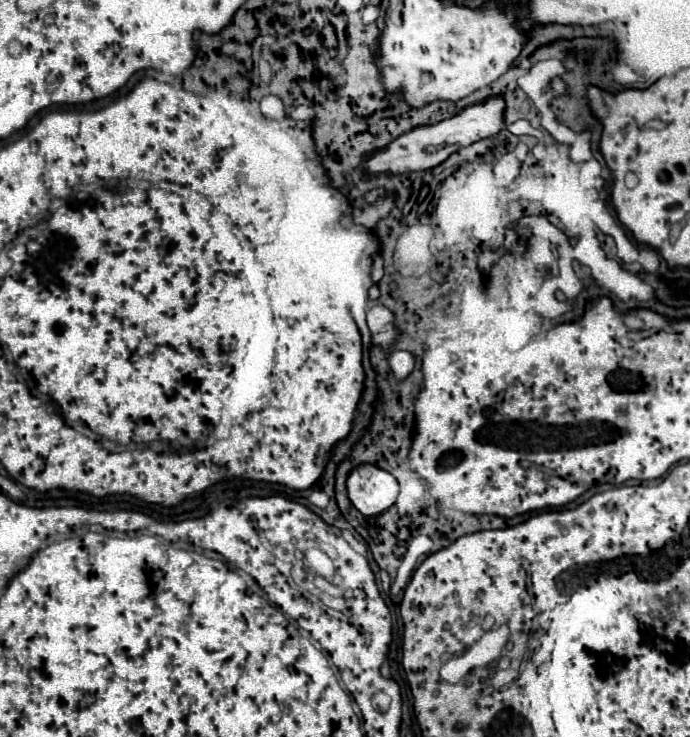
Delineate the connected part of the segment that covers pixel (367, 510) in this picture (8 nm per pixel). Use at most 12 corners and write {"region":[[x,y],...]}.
{"region":[[372,463],[346,479],[352,505],[368,517],[398,495],[396,479]]}

